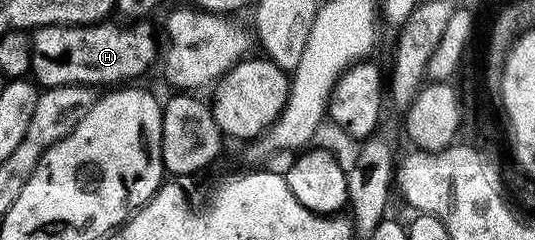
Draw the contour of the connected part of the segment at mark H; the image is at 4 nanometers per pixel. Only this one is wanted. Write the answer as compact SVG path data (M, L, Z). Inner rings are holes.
M89 21L86 27L64 27L60 22L50 27L38 27L31 35L32 78L42 88L46 87L88 87L109 89L114 85L125 85L137 78L159 59L159 35L153 32L149 21Z

